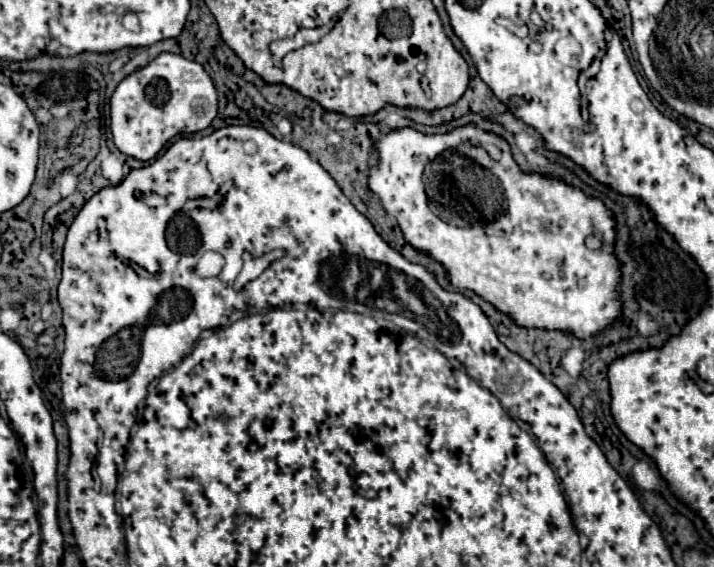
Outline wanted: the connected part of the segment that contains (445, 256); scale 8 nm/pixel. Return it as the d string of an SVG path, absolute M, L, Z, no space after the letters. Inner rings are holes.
M472 123L456 127L444 135L426 135L412 127L392 129L384 137L374 141L374 155L378 157L378 163L368 169L368 189L380 199L384 211L396 219L406 243L418 253L424 253L438 261L454 287L474 291L484 301L492 303L498 311L512 317L516 325L570 331L578 339L598 335L606 327L622 319L622 301L618 291L620 261L614 255L616 217L600 199L586 195L582 189L572 187L562 179L546 177L540 173L524 173L514 161L510 145L504 137L482 131ZM448 147L456 147L462 155L474 159L500 179L507 203L506 213L500 219L488 225L464 228L449 225L430 211L430 200L422 181L422 171L426 163L430 163ZM588 235L600 237L602 249L588 251L584 245L584 239Z

